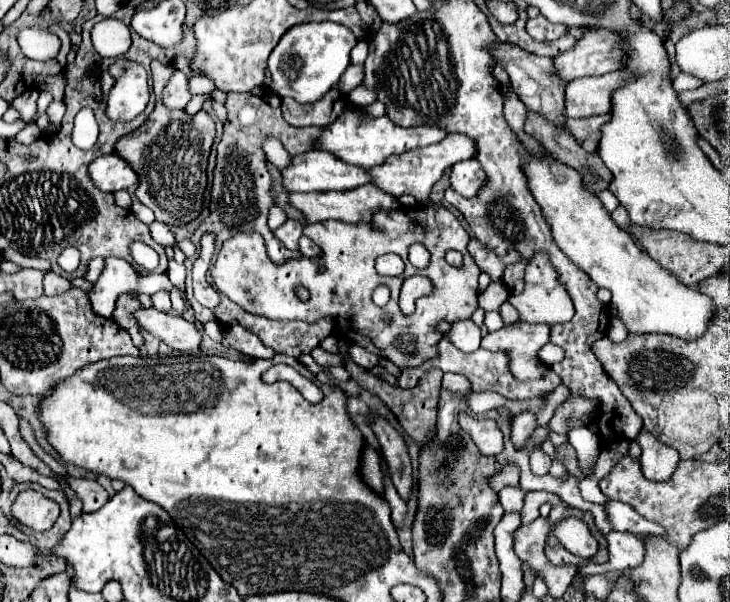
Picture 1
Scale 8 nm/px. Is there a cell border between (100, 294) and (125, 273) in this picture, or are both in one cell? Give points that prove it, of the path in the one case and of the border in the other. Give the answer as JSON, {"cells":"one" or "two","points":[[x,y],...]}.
{"cells":"one","points":[[101,295]]}

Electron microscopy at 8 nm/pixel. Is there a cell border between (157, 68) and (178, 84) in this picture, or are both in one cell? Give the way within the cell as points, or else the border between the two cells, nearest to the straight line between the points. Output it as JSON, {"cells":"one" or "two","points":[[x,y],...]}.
{"cells":"two","points":[[161,101],[164,86],[166,86],[166,84],[168,83],[168,80],[170,79],[171,73],[174,68]]}

